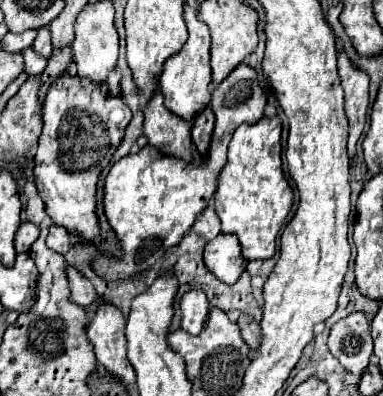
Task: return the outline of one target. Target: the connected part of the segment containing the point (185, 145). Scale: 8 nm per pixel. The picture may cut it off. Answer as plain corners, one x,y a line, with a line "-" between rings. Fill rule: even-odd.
159,89
147,101
143,115
145,115
145,137
149,145
157,147
167,155
177,155
187,161
193,159
191,125
187,121
181,121
181,117
173,117
169,109
165,109
165,97
161,97

